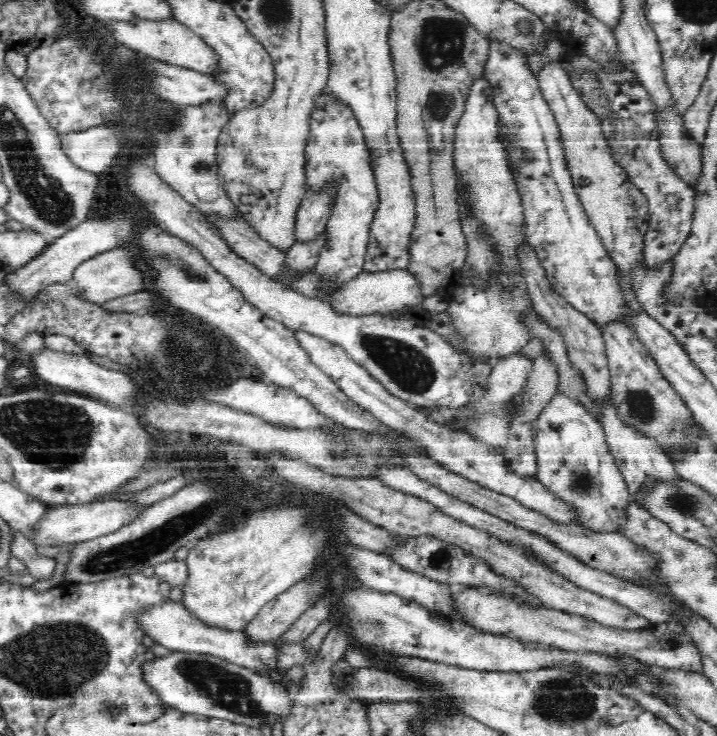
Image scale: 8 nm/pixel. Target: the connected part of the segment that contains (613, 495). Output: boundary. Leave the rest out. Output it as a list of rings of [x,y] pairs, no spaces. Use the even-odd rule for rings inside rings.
[[[558,390],[554,397],[550,400],[550,403],[545,407],[545,410],[542,410],[540,416],[538,417],[536,429],[536,454],[537,454],[537,480],[542,483],[542,486],[559,501],[562,502],[569,510],[574,514],[572,519],[576,520],[584,528],[594,529],[598,531],[612,532],[620,530],[627,522],[630,517],[630,506],[632,506],[632,498],[629,493],[629,488],[627,482],[625,481],[624,475],[621,473],[621,470],[618,468],[615,456],[612,453],[612,450],[609,449],[610,444],[608,443],[608,435],[606,435],[606,429],[604,425],[600,423],[599,418],[596,418],[590,411],[588,407],[582,404],[580,399],[574,399],[570,395],[566,394],[566,391]]]

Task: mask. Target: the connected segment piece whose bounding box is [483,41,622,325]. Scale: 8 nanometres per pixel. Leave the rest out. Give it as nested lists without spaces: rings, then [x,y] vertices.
[[[492,41],[483,75],[492,91],[492,102],[499,114],[501,141],[524,205],[526,244],[534,251],[550,288],[564,297],[568,305],[586,315],[595,325],[614,320],[622,312],[616,269],[575,191],[555,114],[542,96],[537,77],[529,70],[527,56],[506,44]]]

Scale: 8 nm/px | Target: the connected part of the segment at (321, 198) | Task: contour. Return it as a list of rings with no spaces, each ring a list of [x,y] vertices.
[[[307,192],[304,195],[294,216],[294,242],[307,243],[324,236],[330,202],[332,197],[328,193]]]

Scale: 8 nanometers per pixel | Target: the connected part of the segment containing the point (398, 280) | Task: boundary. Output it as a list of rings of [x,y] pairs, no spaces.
[[[391,270],[381,273],[363,271],[356,278],[342,285],[327,302],[338,315],[359,317],[364,315],[388,315],[421,304],[418,281],[408,270]]]

